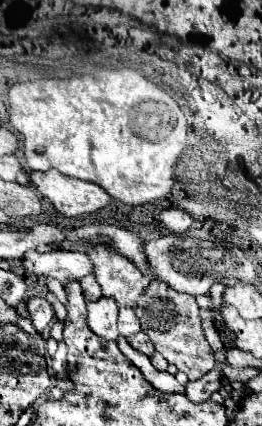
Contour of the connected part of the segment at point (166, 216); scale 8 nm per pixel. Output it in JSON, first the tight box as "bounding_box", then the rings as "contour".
{"bounding_box":[161,210,193,234],"contour":[[[163,210],[161,212],[161,222],[171,230],[171,232],[177,232],[177,234],[183,234],[191,224],[193,224],[193,218],[183,212],[183,210]]]}

